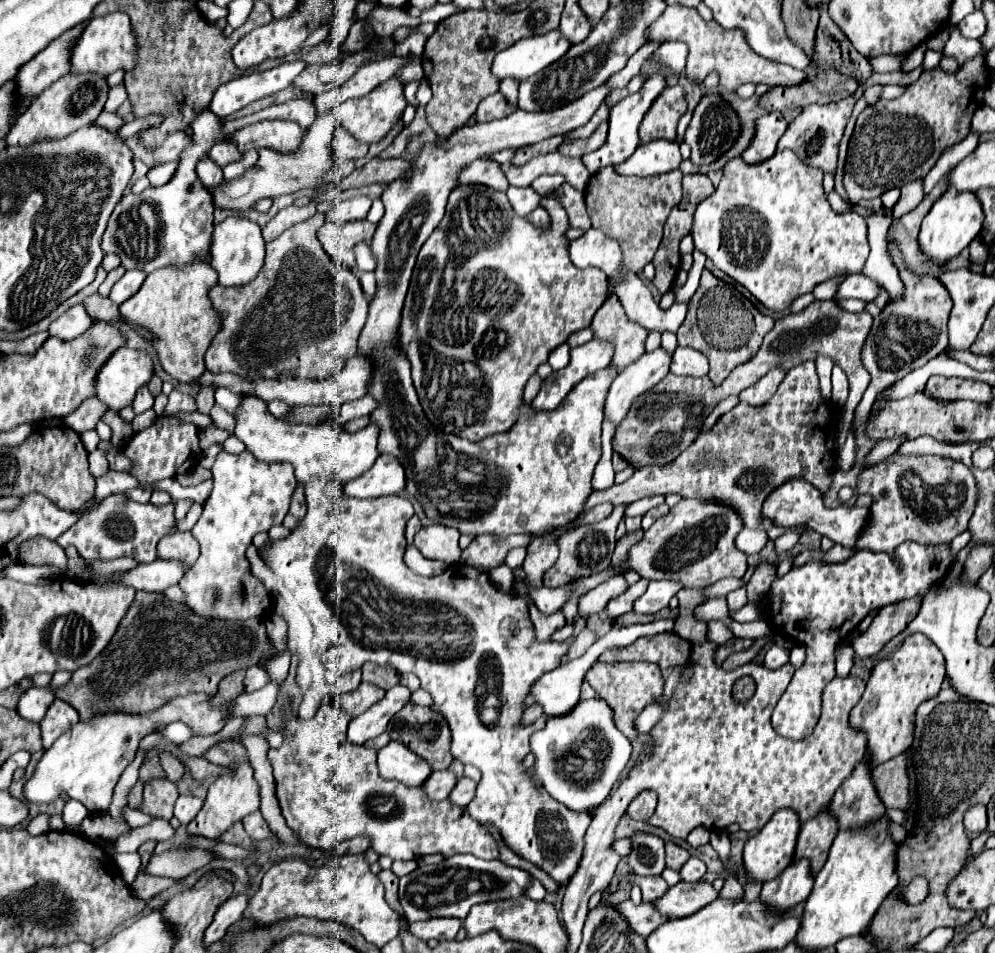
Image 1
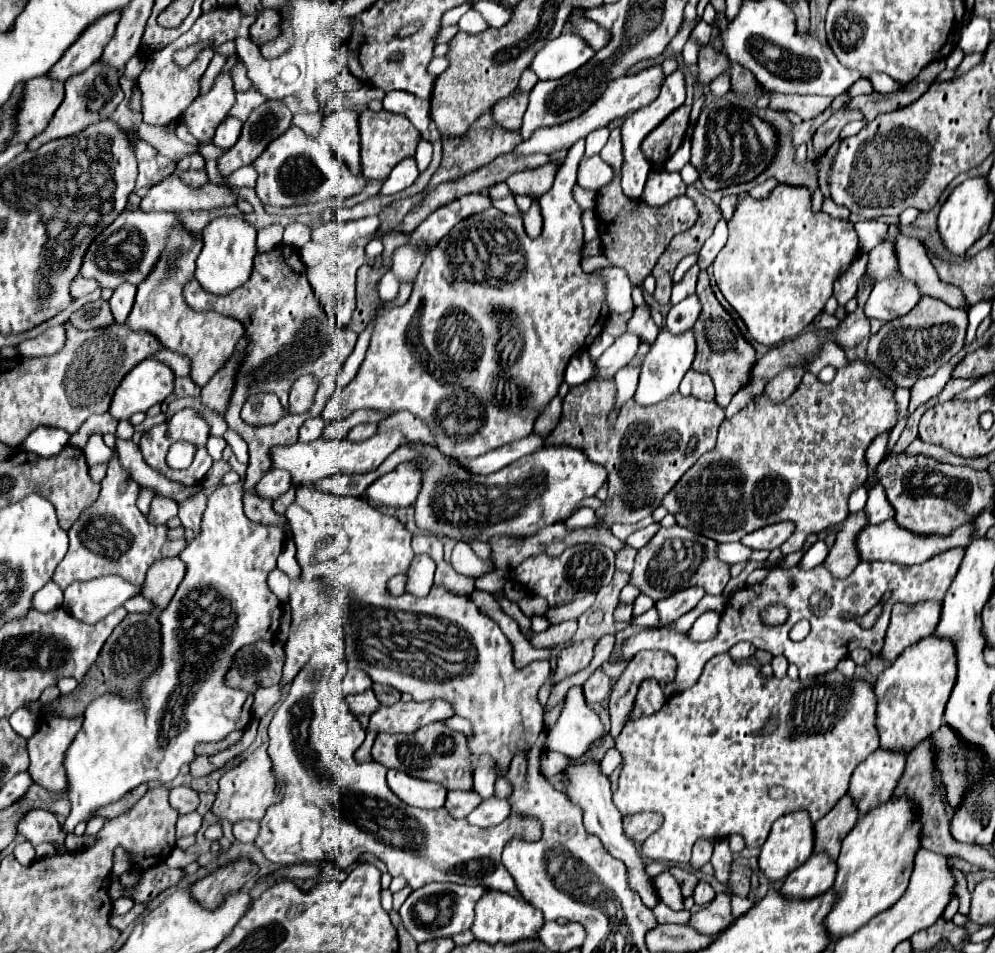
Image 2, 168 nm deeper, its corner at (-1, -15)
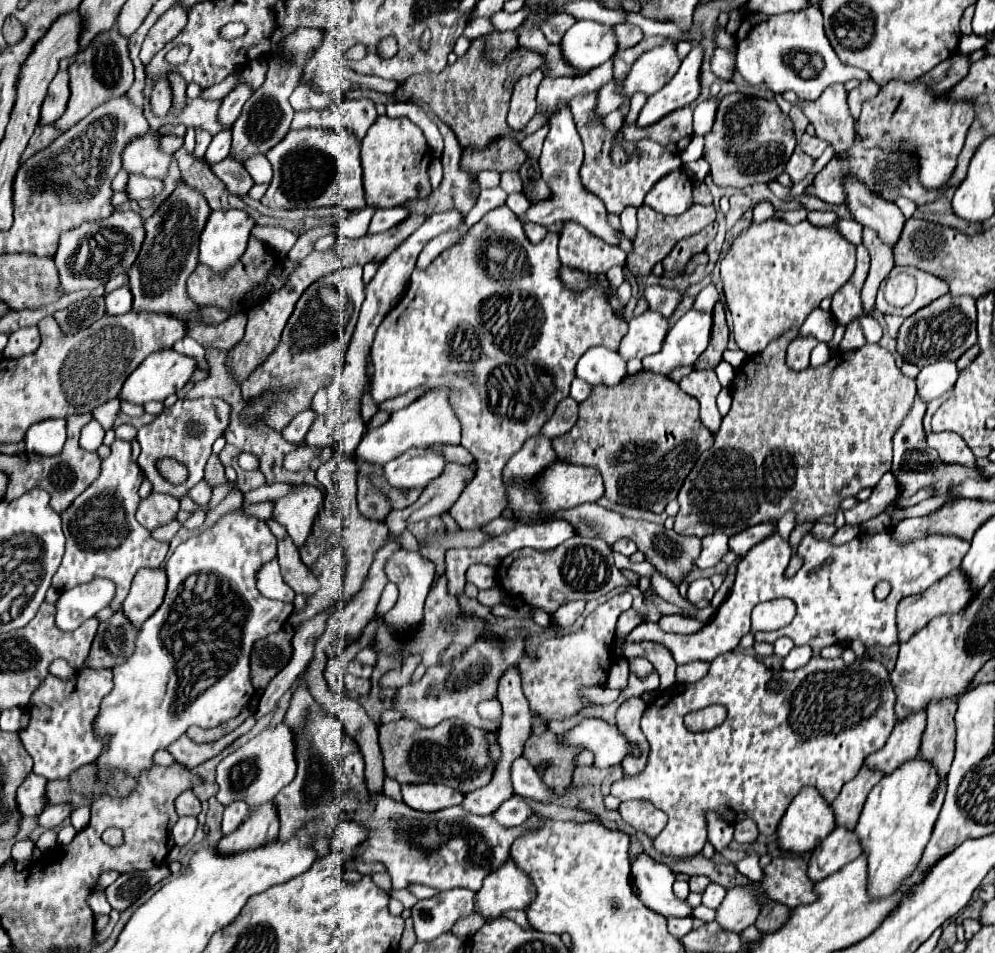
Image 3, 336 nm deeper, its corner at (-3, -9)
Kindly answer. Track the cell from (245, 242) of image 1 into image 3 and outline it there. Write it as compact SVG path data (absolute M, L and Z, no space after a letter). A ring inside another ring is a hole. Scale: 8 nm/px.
M238 209L212 211L200 235L200 263L208 265L214 273L224 273L224 269L230 269L230 265L236 265L238 257L242 257L242 253L246 251L254 225L256 221L246 211L238 211Z

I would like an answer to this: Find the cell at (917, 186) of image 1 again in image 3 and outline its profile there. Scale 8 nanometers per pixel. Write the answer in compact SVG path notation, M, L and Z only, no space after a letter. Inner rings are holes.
M942 295L938 301L926 305L918 313L904 319L898 329L896 349L906 363L924 367L928 363L936 363L942 359L956 361L964 351L968 351L976 343L976 299Z

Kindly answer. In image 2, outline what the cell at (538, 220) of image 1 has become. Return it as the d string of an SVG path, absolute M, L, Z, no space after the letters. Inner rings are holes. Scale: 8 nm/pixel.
M532 197L532 207L522 217L524 217L524 229L526 229L528 237L536 239L542 233L542 215L540 215L538 197Z

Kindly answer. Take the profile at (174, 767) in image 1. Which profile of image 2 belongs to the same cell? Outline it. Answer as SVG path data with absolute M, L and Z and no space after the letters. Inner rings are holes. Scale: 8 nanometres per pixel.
M176 787L176 789L170 789L170 805L172 809L178 811L178 815L184 815L184 813L196 811L196 807L200 805L200 799L194 789Z

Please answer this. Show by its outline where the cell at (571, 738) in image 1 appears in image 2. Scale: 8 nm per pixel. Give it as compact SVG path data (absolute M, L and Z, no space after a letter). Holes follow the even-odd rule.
M590 757L586 759L584 765L578 765L578 761L572 759L572 761L568 763L568 767L566 767L564 773L566 773L566 779L568 779L568 783L566 783L566 787L568 787L568 799L570 799L572 803L576 803L576 805L582 807L582 811L584 811L584 825L588 827L590 833L594 833L594 835L600 837L600 841L604 843L604 849L606 849L612 857L620 859L620 861L626 865L626 875L628 875L628 885L630 885L630 889L640 895L642 903L644 903L648 909L654 909L654 907L658 905L660 897L658 897L658 893L656 893L656 889L654 889L652 875L646 873L646 863L642 861L642 857L640 857L634 841L628 839L628 837L624 835L624 831L622 831L622 815L620 815L620 811L616 809L616 805L612 803L610 779L600 773L600 765L594 763Z

